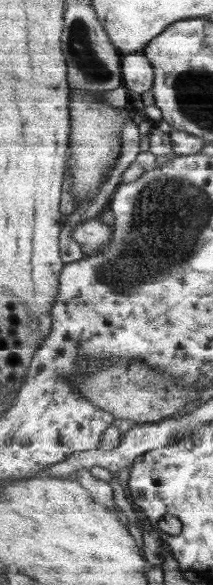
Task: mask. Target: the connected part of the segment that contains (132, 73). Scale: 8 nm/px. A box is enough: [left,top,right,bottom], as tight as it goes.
[122,53,154,102]

